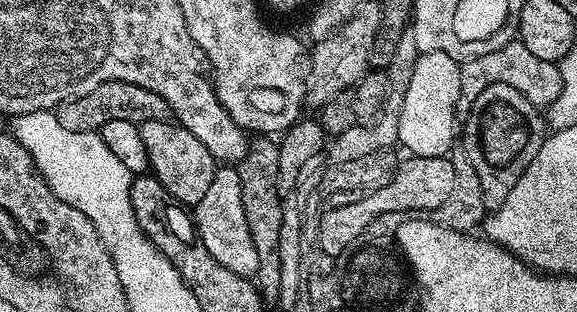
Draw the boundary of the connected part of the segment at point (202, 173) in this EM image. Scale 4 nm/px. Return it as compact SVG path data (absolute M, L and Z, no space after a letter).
M169 119L143 121L139 126L151 174L161 182L163 189L167 189L167 193L183 205L196 205L203 201L203 193L207 193L215 170L215 160L207 151L207 145L203 145L195 133Z

